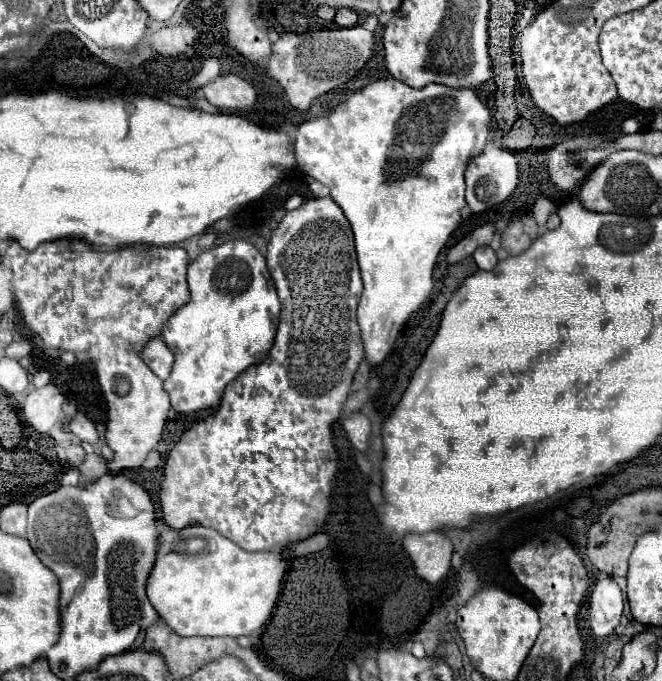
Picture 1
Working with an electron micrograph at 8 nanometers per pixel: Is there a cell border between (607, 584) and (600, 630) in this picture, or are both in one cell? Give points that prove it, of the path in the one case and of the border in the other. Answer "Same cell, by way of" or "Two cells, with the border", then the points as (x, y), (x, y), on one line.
Same cell, by way of (594, 623)

